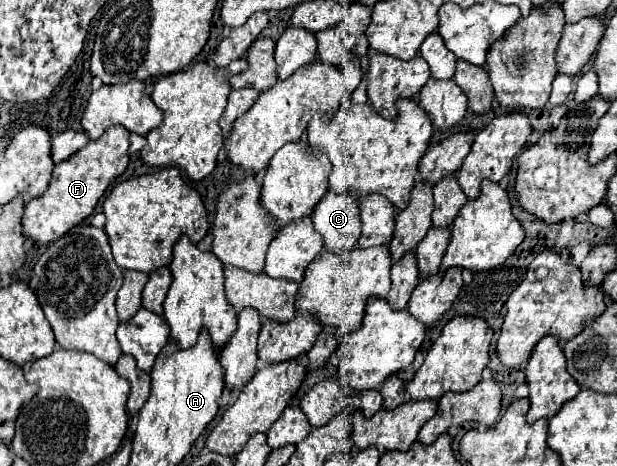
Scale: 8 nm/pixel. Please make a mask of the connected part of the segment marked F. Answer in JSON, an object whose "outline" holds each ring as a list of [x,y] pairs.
{"outline":[[[111,126],[101,138],[89,140],[87,146],[81,148],[77,154],[59,162],[53,170],[53,178],[45,194],[31,198],[25,204],[25,218],[23,218],[25,236],[35,242],[49,244],[55,238],[67,234],[75,224],[83,222],[93,212],[93,208],[97,206],[99,198],[109,188],[109,184],[125,172],[129,164],[127,150],[129,150],[127,128]]]}

